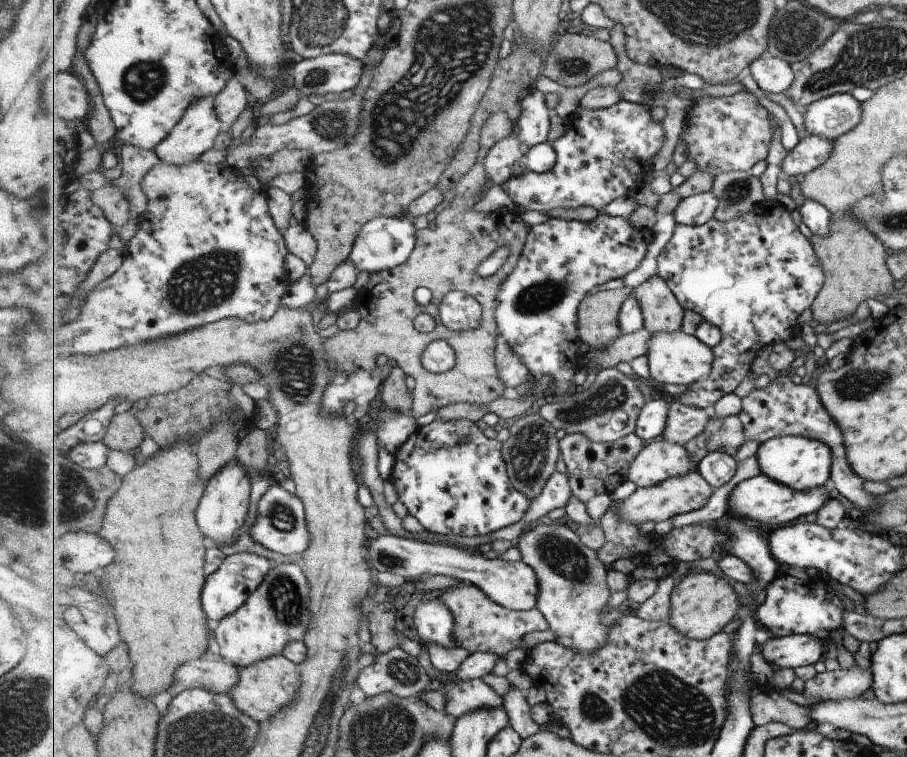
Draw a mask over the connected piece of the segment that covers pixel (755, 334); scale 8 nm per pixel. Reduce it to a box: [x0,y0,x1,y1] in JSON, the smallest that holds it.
[658,199,823,411]

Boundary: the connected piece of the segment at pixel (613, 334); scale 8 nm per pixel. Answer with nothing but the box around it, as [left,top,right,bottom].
[579,286,633,350]

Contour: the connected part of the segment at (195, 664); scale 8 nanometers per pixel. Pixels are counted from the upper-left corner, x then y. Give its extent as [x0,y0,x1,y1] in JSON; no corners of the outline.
[175,657,239,694]

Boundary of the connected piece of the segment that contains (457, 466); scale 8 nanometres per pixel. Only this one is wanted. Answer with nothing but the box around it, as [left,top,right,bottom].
[389,418,531,536]

